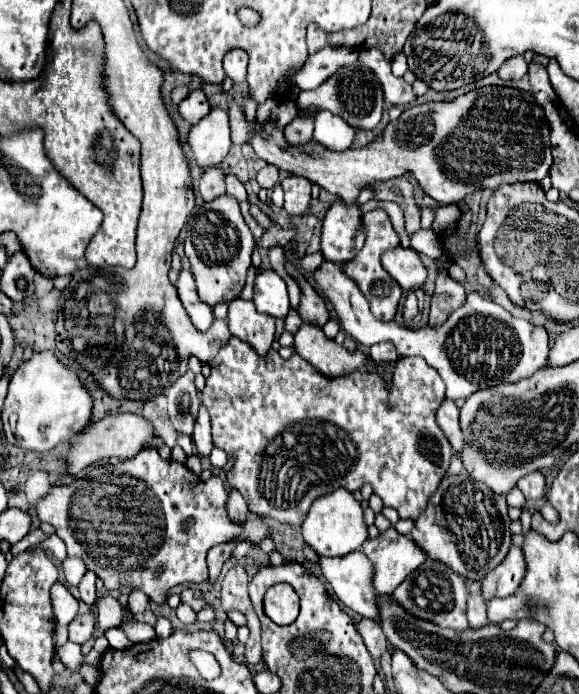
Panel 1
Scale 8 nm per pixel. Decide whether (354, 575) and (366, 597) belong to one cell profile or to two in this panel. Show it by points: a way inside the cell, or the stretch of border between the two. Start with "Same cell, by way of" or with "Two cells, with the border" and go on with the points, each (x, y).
Same cell, by way of (367, 595)

